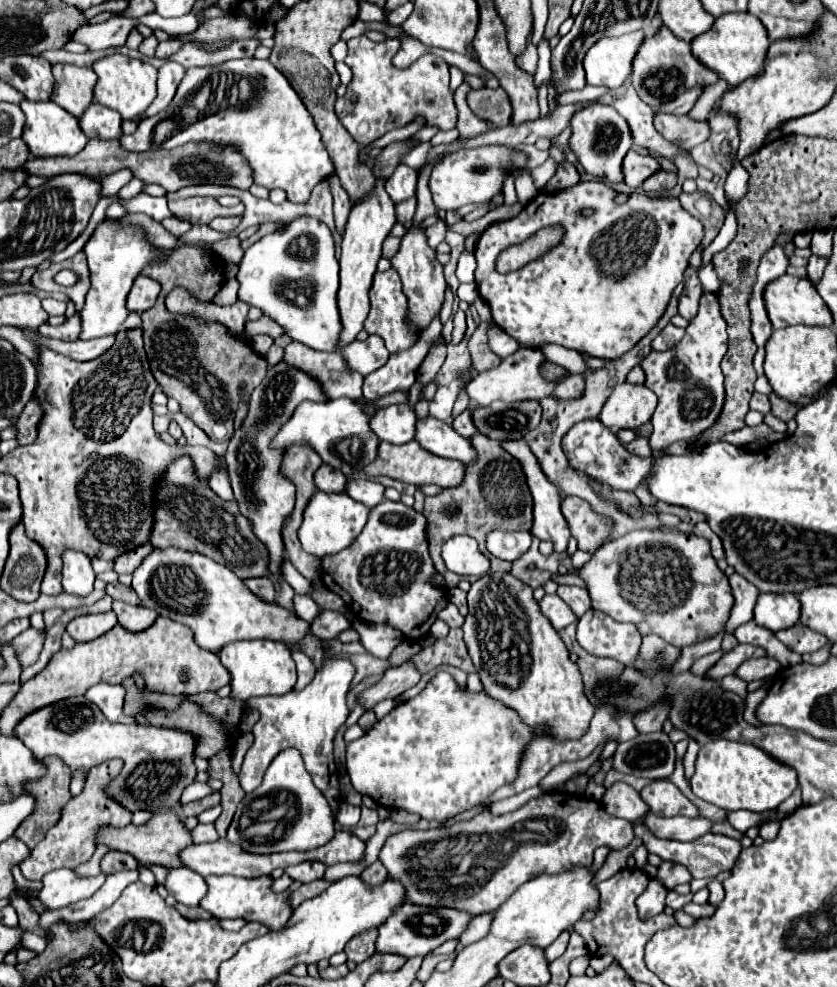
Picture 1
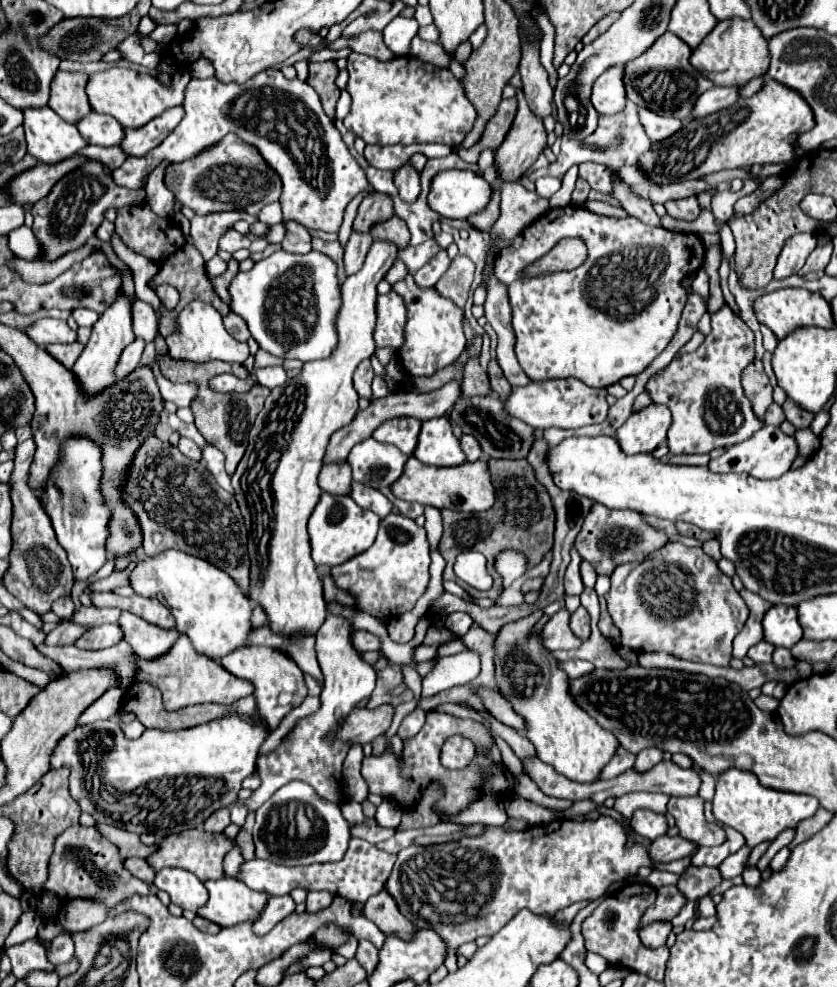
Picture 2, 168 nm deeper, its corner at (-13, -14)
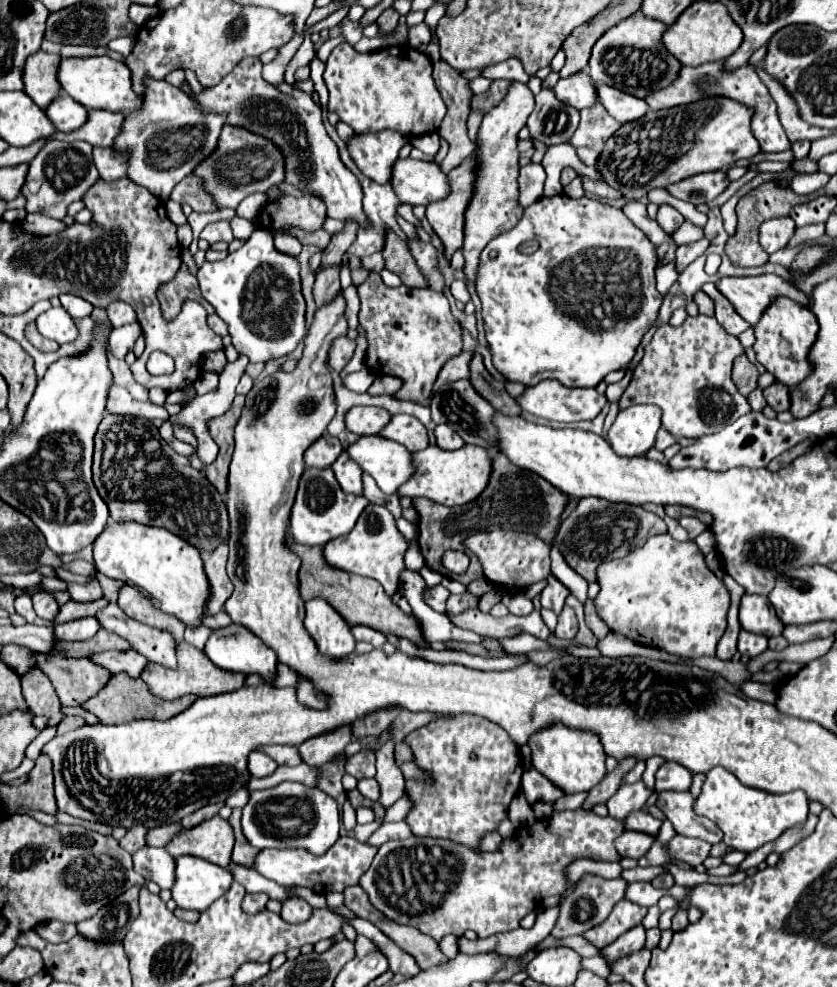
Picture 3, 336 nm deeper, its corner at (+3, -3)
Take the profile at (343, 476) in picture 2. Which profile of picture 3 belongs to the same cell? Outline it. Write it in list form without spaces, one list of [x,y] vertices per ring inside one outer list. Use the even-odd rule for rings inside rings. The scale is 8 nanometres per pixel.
[[[324,433],[320,439],[316,439],[316,443],[312,443],[312,447],[308,447],[308,451],[304,453],[304,463],[306,467],[324,469],[330,467],[340,453],[342,453],[342,443],[336,437]]]

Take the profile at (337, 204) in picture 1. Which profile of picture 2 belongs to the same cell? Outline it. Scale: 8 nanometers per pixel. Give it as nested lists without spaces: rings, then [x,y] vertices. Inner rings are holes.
[[[352,230],[352,236],[344,246],[346,274],[354,274],[362,268],[362,262],[364,262],[364,256],[366,256],[370,244],[372,244],[370,234],[356,234],[356,230]]]

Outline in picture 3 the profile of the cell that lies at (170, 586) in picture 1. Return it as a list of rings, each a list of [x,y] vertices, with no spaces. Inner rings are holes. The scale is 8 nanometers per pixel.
[[[108,523],[94,541],[94,563],[100,573],[134,585],[158,609],[176,615],[188,627],[200,625],[204,603],[210,597],[210,585],[196,547],[172,535],[162,527],[144,527],[142,523]]]

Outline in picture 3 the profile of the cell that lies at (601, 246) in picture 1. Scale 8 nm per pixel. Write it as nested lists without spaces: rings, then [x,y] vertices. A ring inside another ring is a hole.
[[[564,193],[554,195],[554,197],[542,197],[530,207],[524,209],[522,219],[508,231],[500,233],[494,237],[480,253],[480,267],[476,275],[476,291],[482,301],[482,317],[484,317],[484,329],[486,329],[486,341],[490,345],[490,355],[492,355],[492,365],[494,369],[504,375],[504,379],[522,383],[524,387],[532,387],[544,379],[556,379],[564,387],[596,387],[608,373],[626,369],[628,363],[632,361],[636,347],[640,345],[642,335],[654,325],[660,305],[662,305],[662,295],[656,291],[656,279],[654,279],[654,269],[656,269],[656,249],[650,243],[650,239],[616,207],[604,205],[600,201],[582,197],[582,199],[572,199]],[[536,239],[540,243],[540,249],[532,255],[524,255],[518,251],[518,247],[524,241]],[[490,249],[498,251],[496,259],[490,259],[488,253]]]

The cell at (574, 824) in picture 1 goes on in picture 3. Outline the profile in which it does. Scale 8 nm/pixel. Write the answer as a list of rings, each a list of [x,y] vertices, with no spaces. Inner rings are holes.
[[[576,809],[554,813],[550,819],[542,819],[532,827],[520,827],[514,837],[504,839],[498,853],[474,855],[472,849],[462,847],[448,839],[424,839],[410,837],[404,841],[384,843],[372,867],[360,877],[360,887],[368,893],[370,903],[384,913],[388,919],[412,925],[418,931],[440,941],[444,935],[464,935],[472,929],[478,937],[488,937],[502,931],[512,931],[520,927],[520,919],[540,905],[540,899],[550,895],[562,895],[566,891],[566,865],[576,857],[588,857],[596,861],[620,861],[614,849],[614,839],[624,831],[622,823],[612,817],[598,817],[594,813]]]

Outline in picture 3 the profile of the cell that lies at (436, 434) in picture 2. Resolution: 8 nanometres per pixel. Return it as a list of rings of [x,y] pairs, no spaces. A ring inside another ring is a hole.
[[[392,415],[384,431],[380,431],[380,437],[392,439],[404,445],[410,453],[416,453],[428,447],[428,431],[412,415]]]

